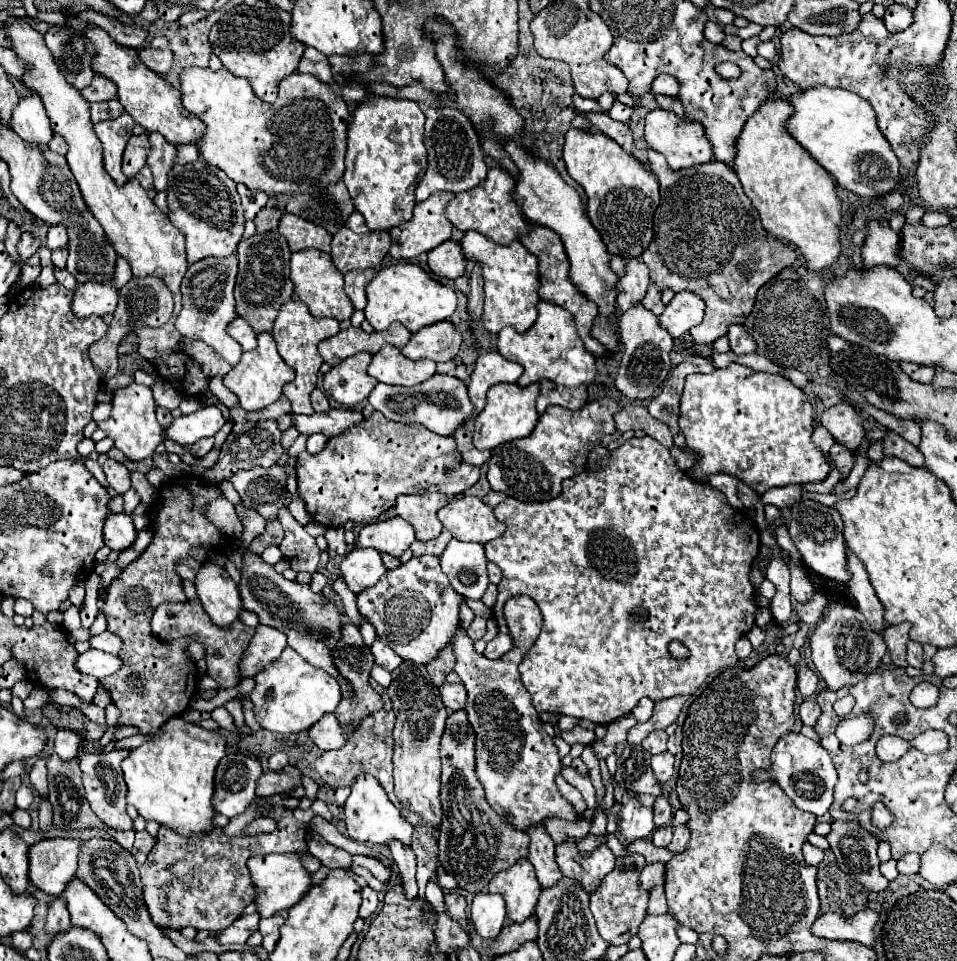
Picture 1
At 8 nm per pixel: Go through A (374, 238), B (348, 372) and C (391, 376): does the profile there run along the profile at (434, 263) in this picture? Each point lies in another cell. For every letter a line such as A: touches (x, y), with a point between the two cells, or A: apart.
A: apart
B: apart
C: apart

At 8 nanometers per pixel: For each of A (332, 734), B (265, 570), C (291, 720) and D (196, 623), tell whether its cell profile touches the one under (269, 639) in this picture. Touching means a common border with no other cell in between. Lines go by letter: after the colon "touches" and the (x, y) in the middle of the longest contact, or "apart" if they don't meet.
A: apart
B: touches (278, 629)
C: touches (272, 662)
D: touches (243, 653)

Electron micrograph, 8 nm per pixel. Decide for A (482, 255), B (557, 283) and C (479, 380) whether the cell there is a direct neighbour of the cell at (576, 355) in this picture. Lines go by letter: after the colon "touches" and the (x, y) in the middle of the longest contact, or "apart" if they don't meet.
A: touches (528, 328)
B: touches (575, 325)
C: touches (511, 360)

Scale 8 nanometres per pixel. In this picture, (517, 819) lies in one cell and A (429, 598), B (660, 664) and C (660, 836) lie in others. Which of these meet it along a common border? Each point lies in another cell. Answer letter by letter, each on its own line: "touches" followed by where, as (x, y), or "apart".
A: touches (455, 633)
B: touches (514, 644)
C: apart

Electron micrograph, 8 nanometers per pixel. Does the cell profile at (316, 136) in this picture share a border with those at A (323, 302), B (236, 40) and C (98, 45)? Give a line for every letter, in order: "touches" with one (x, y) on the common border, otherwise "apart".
A: apart
B: touches (251, 85)
C: touches (192, 114)

